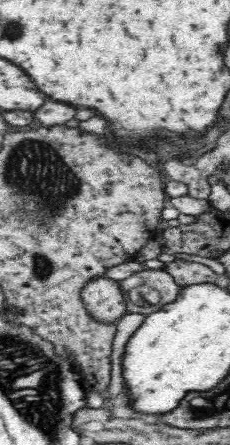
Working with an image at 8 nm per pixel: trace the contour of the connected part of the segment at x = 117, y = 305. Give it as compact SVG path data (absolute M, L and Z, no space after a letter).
M105 275L87 283L83 289L83 303L89 317L97 319L99 323L117 323L129 315L125 297L121 293L121 283L111 281Z

